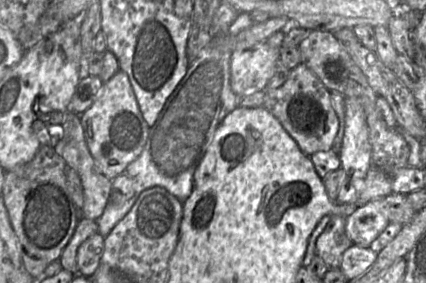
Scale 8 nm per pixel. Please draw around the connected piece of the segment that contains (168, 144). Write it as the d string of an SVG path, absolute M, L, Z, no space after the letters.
M210 42L198 56L189 63L187 72L176 89L167 99L156 122L150 127L145 146L123 174L134 182L134 195L123 204L113 204L110 200L105 206L102 215L96 220L98 233L104 238L112 231L115 225L131 210L140 194L151 187L162 187L183 203L193 190L193 175L207 147L211 143L214 133L224 117L238 107L238 97L230 87L230 58L232 51L228 48L217 48Z

